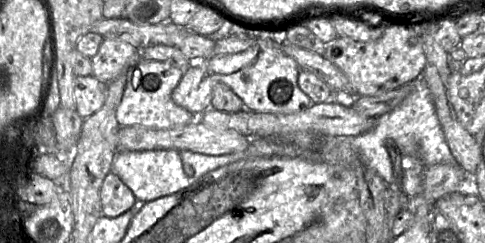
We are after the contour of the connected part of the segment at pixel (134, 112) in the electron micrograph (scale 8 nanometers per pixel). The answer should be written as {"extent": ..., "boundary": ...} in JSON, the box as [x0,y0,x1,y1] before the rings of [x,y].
{"extent":[116,60,195,129],"boundary":[[[140,60],[126,69],[126,84],[116,119],[120,127],[142,126],[151,129],[173,129],[195,122],[195,116],[188,110],[176,105],[172,92],[183,76],[183,71],[174,64]]]}

